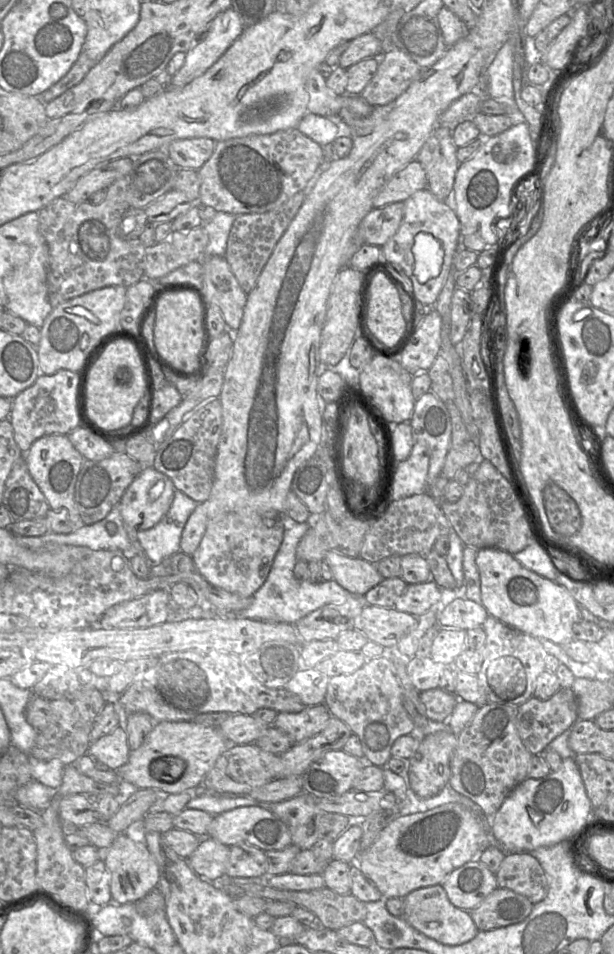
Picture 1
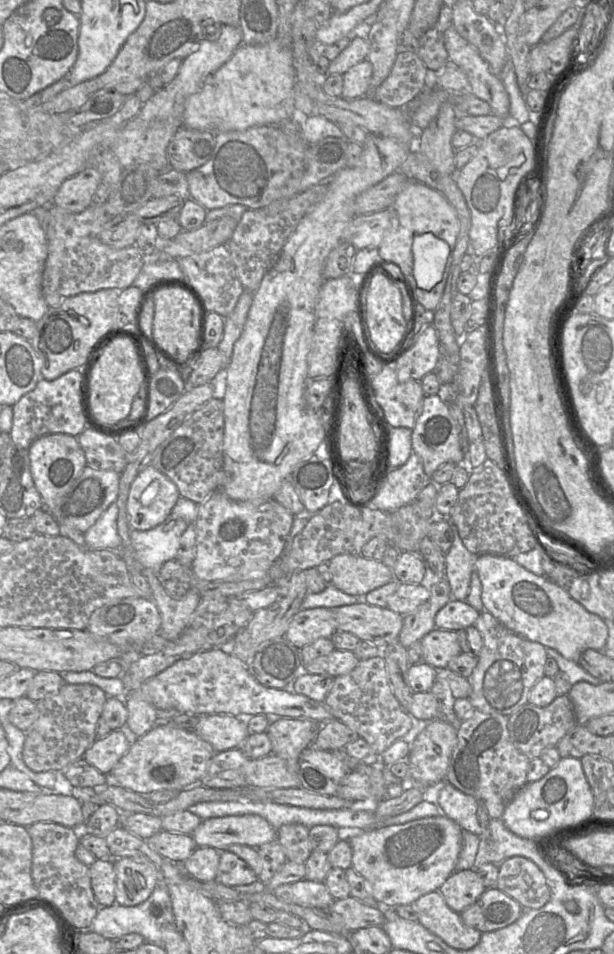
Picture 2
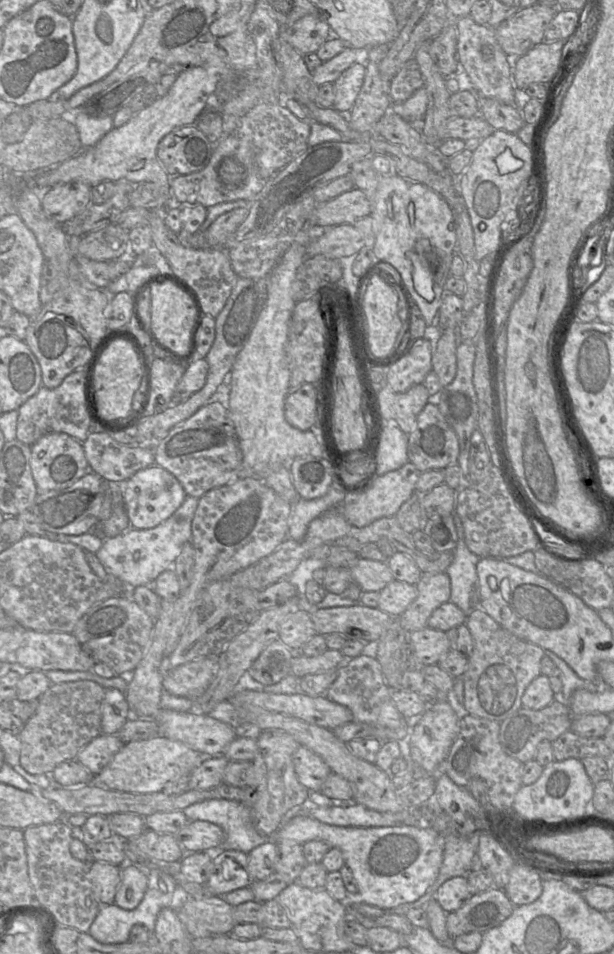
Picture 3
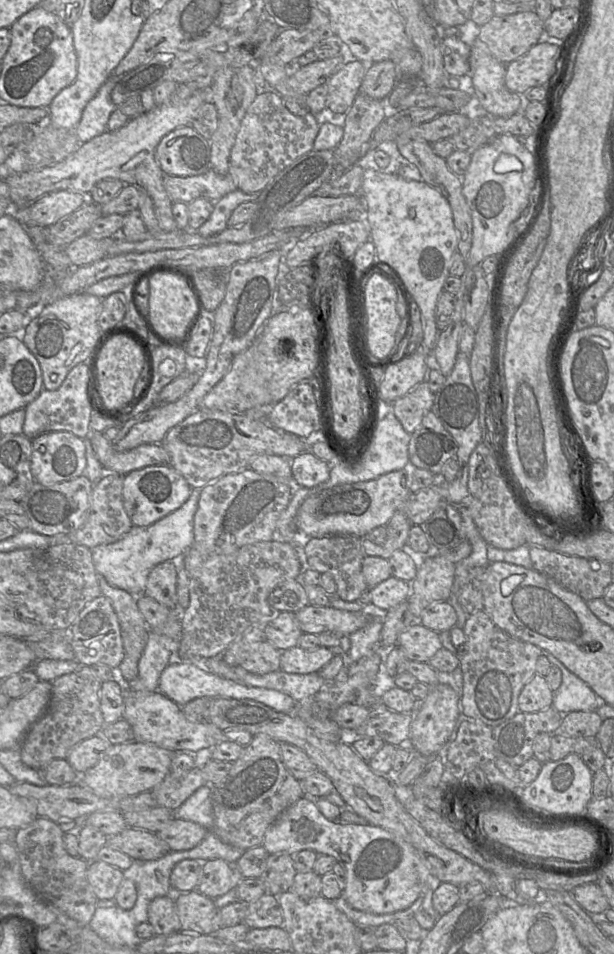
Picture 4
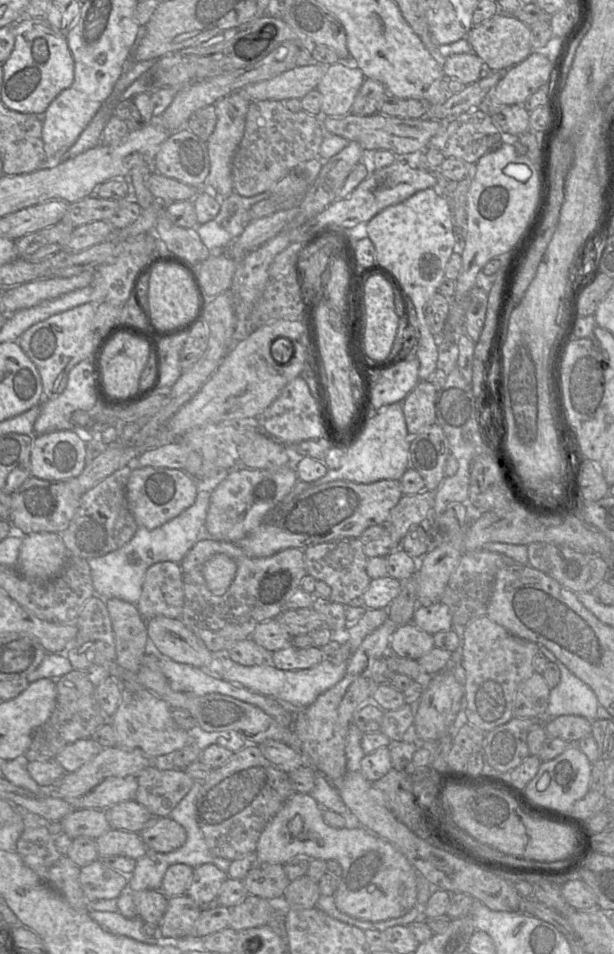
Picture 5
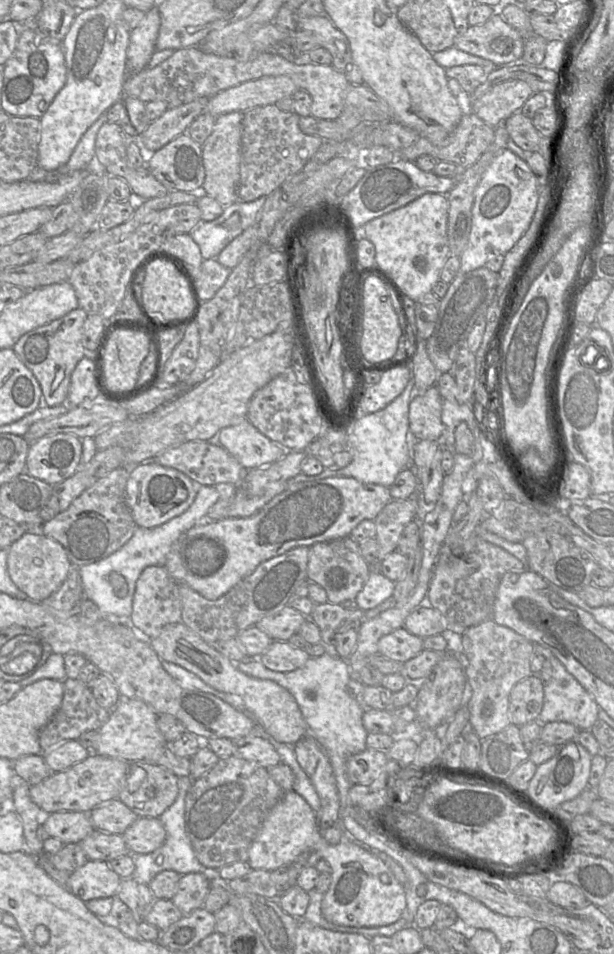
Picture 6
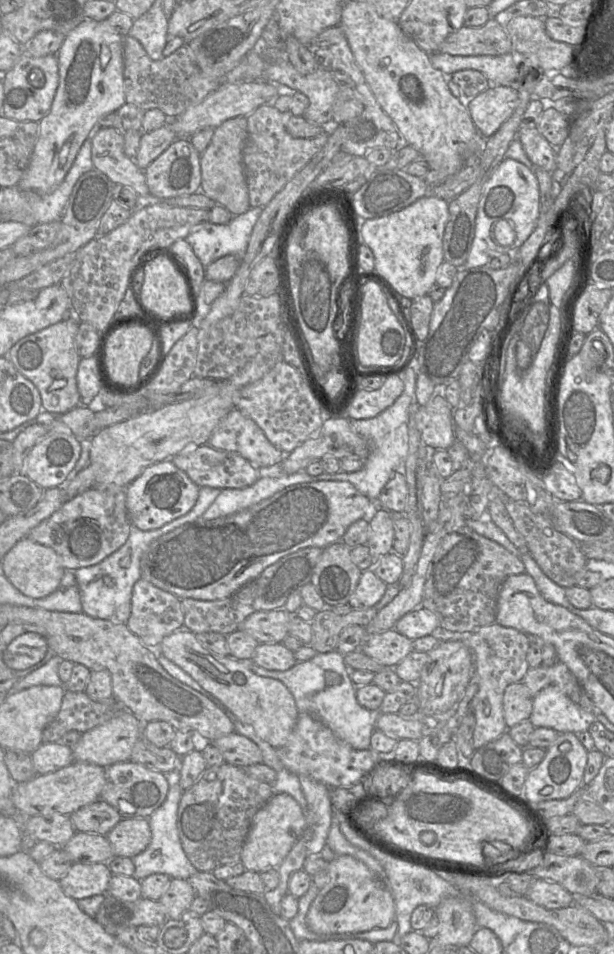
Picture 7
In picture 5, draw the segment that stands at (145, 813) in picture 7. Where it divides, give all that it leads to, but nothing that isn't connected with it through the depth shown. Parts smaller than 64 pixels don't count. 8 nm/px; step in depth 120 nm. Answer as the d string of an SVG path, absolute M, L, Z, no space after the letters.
M151 765L140 772L135 801L144 806L156 817L168 817L177 804L190 791L194 783L195 780L184 770L160 770L154 765Z

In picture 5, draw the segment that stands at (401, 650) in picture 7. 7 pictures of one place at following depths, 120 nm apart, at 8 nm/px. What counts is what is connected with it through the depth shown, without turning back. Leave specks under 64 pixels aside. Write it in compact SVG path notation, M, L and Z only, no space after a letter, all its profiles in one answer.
M410 622L398 626L393 632L389 653L401 658L418 660L434 647L433 635Z

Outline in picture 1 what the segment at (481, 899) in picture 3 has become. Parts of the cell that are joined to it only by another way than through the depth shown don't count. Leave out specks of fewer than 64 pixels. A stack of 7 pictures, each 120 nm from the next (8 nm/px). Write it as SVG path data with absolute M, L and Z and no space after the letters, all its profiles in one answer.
M498 887L468 912L479 931L489 931L523 921L531 913L533 906L526 897Z

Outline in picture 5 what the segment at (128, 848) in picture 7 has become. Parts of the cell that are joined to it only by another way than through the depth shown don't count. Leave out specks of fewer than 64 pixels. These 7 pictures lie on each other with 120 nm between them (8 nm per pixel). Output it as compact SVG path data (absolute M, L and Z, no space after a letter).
M154 818L139 833L149 852L169 853L183 846L187 839L184 827L172 818Z

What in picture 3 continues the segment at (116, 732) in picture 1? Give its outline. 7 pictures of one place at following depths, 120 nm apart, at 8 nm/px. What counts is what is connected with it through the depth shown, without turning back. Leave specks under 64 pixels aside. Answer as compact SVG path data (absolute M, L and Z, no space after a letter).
M101 733L80 750L76 759L86 766L93 775L98 775L124 744L118 735Z

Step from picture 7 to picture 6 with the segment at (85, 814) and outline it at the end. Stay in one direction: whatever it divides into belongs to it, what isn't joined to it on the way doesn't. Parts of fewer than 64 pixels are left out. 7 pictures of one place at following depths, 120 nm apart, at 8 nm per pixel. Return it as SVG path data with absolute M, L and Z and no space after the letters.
M118 798L95 807L89 817L94 829L119 835L139 818Z

